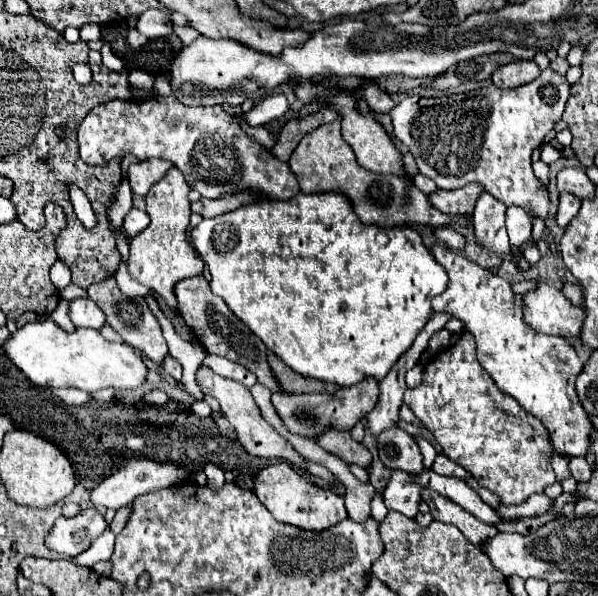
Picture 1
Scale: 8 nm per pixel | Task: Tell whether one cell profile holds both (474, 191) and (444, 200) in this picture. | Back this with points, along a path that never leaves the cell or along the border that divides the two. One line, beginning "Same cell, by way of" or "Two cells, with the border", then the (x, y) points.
Same cell, by way of (466, 198)

